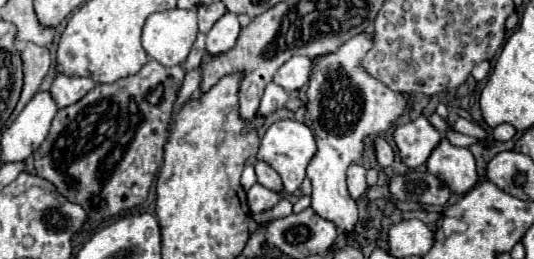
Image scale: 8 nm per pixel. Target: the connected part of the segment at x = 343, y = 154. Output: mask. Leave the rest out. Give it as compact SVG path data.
M361 33L351 37L335 53L321 57L313 65L307 89L305 125L315 133L319 149L307 167L307 177L313 183L311 207L319 217L333 221L343 235L353 235L357 225L357 203L349 197L345 171L363 155L363 139L389 129L407 107L407 99L401 93L391 91L359 69L359 59L365 57L371 43L371 35Z

